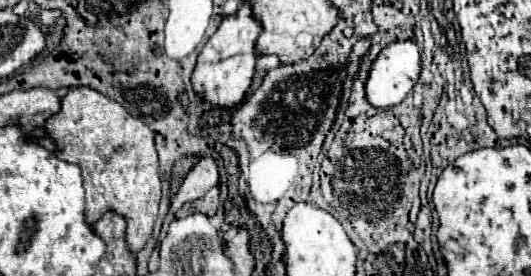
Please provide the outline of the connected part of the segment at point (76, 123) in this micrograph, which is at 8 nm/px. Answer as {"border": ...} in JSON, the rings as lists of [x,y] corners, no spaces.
{"border":[[[71,88],[61,100],[61,112],[51,116],[45,128],[57,142],[57,156],[83,170],[89,224],[95,224],[107,210],[115,210],[127,220],[129,250],[139,252],[153,232],[161,200],[159,162],[149,126],[121,112],[117,100],[93,88]]]}

